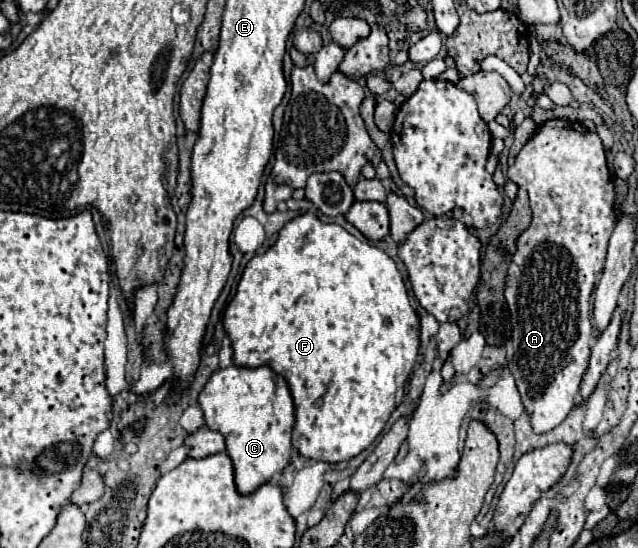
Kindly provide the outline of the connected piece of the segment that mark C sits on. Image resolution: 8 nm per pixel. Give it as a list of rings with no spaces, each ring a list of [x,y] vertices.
[[[230,365],[226,369],[212,373],[212,377],[208,379],[208,383],[204,385],[204,389],[198,397],[198,403],[204,411],[206,425],[212,431],[222,433],[226,439],[226,453],[230,455],[230,459],[234,463],[234,481],[236,481],[236,489],[240,493],[244,493],[244,495],[252,493],[262,483],[270,481],[274,477],[274,473],[282,471],[288,465],[290,451],[292,451],[290,435],[292,435],[292,427],[294,427],[294,401],[290,395],[290,387],[282,375],[274,373],[266,365],[254,367],[254,369]]]

